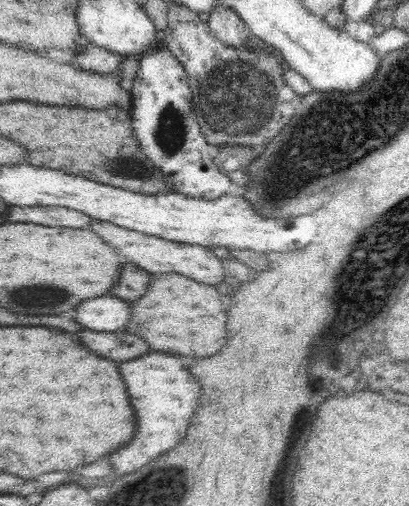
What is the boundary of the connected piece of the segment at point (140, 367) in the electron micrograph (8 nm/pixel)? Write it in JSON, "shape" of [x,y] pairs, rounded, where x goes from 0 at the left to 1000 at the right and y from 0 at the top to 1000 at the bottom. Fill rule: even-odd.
{"shape":[[[396,696],[352,700],[323,715],[303,715],[289,723],[289,735],[308,755],[308,775],[333,826],[333,858],[313,877],[269,897],[264,909],[293,937],[323,937],[391,893],[435,877],[465,838],[465,822],[479,810],[489,763],[440,711]]]}

